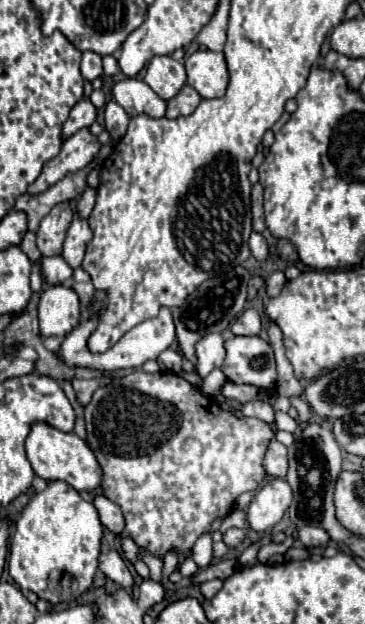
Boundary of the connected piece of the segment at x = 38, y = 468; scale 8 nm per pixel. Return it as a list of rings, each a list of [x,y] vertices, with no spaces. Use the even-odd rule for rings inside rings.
[[[34,422],[30,426],[30,434],[26,438],[26,456],[34,468],[34,472],[52,482],[52,480],[62,480],[70,486],[74,486],[78,492],[82,490],[96,490],[100,486],[100,466],[94,456],[94,452],[80,440],[76,434],[66,434],[58,428],[52,428],[44,422]]]

